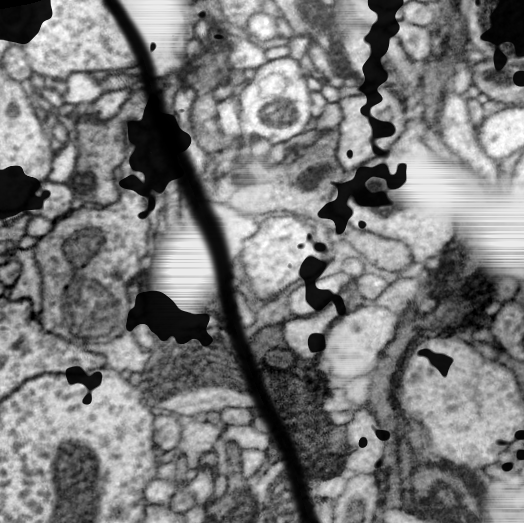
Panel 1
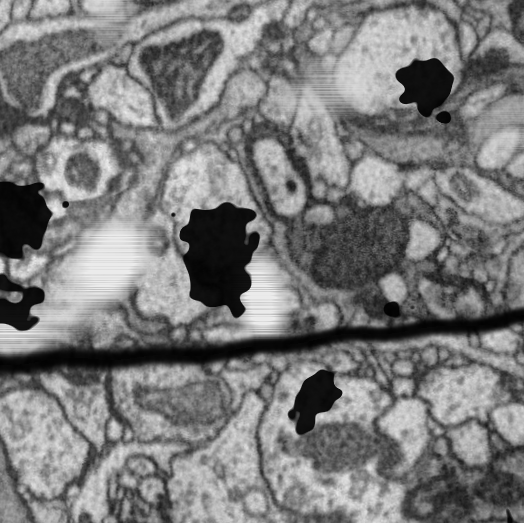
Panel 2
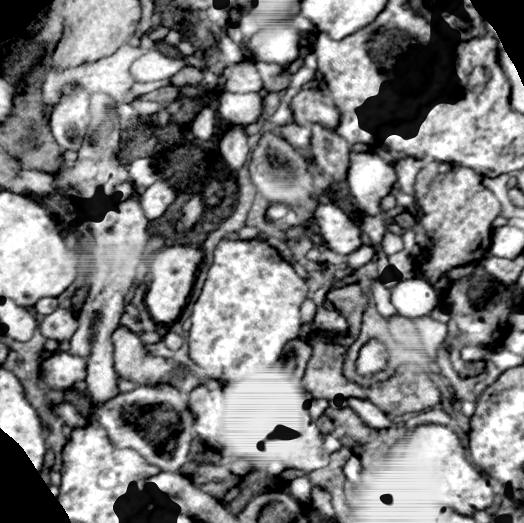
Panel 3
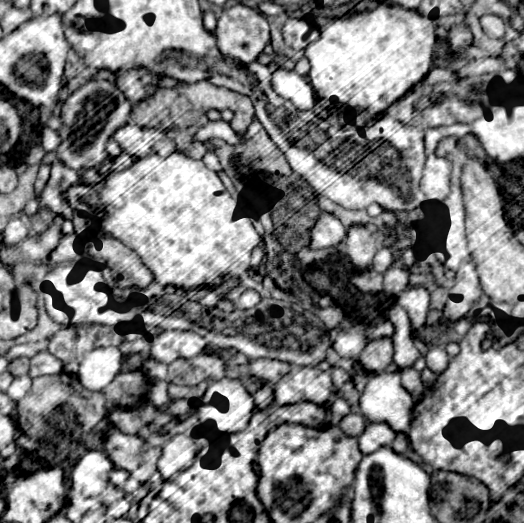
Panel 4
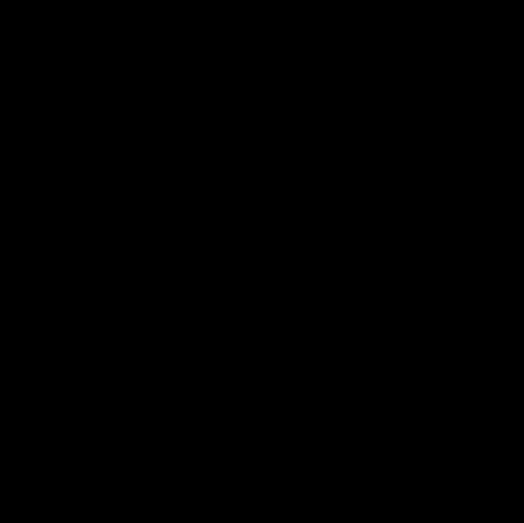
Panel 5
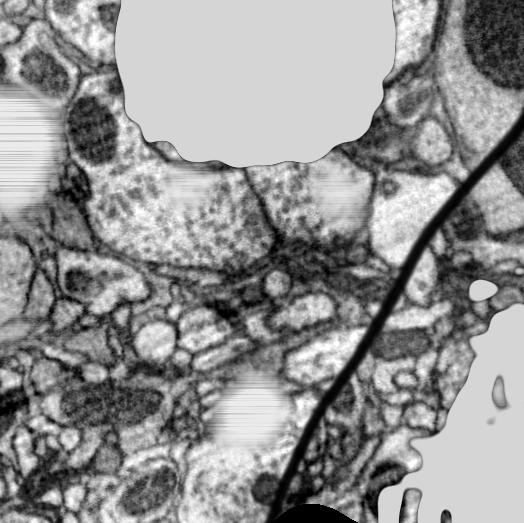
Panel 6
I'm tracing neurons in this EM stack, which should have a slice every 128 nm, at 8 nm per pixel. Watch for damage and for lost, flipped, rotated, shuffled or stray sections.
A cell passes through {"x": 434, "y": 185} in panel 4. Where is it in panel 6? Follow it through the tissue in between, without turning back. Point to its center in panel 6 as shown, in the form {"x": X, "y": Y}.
{"x": 431, "y": 145}

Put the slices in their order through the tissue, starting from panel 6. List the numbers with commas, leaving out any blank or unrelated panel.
6, 4, 3, 2, 1

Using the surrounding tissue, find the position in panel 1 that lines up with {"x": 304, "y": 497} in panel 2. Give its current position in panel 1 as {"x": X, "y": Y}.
{"x": 13, "y": 431}

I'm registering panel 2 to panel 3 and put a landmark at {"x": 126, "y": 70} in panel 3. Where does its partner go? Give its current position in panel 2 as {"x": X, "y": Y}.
{"x": 477, "y": 264}

